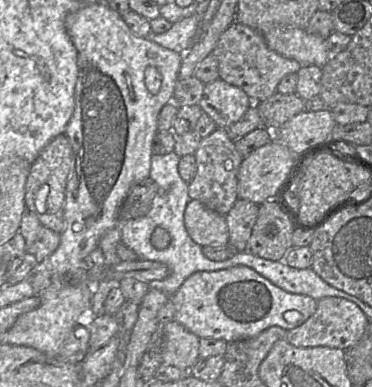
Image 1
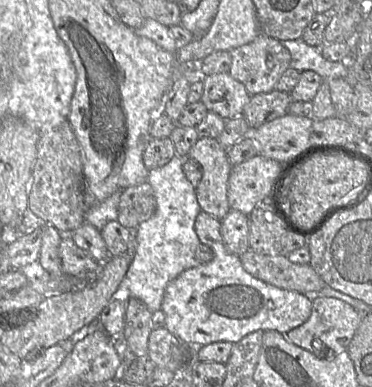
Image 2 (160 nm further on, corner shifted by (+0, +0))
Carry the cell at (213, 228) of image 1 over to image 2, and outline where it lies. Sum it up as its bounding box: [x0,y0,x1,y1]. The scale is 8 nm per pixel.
[161,211,312,347]

